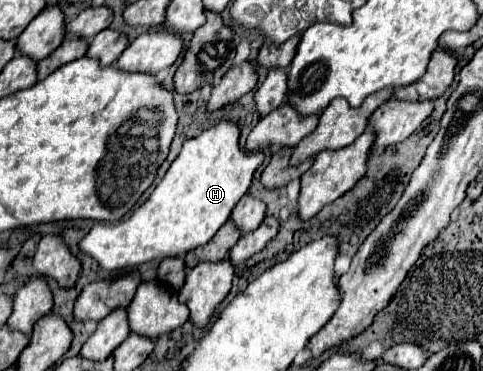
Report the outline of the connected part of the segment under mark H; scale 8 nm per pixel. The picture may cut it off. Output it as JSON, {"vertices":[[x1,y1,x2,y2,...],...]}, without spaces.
{"vertices":[[221,121,183,143,181,153,143,205,123,221,95,223,81,239,79,249,109,273,137,269,149,261,159,263,167,257,183,257,189,251,207,245,217,229,229,219,233,207,247,193,251,177,261,163,263,153,245,153,239,149,239,127]]}

